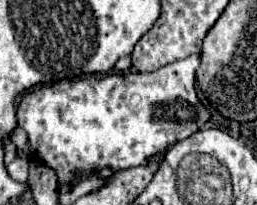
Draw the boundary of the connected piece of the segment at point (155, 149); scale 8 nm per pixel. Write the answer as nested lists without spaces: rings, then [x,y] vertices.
[[[194,54],[166,64],[164,68],[150,74],[128,72],[94,76],[94,84],[90,78],[60,80],[26,92],[18,104],[18,126],[28,134],[30,158],[52,168],[58,176],[60,188],[76,186],[86,178],[96,180],[104,168],[110,168],[112,174],[116,174],[124,168],[148,164],[152,156],[162,156],[172,144],[192,136],[210,118],[208,110],[202,106],[196,94],[194,74],[198,64],[200,56]]]

